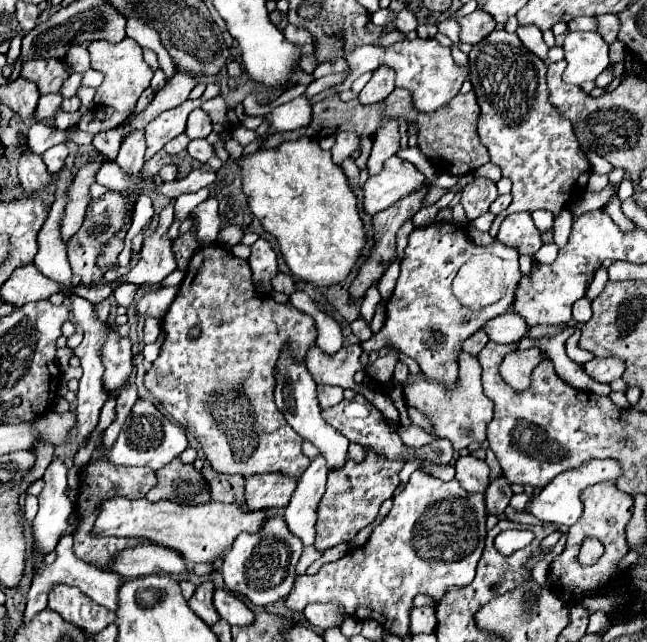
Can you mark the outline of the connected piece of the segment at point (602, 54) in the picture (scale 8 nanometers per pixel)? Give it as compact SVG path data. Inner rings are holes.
M569 31L563 49L567 61L563 73L565 83L581 85L585 81L595 81L595 77L611 63L609 47L597 31Z

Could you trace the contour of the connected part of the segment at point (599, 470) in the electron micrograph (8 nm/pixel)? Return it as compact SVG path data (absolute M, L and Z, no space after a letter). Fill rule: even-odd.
M591 459L587 463L583 463L581 467L573 467L561 475L557 475L557 479L553 479L549 485L545 485L541 489L539 495L535 495L529 513L533 513L537 519L541 521L551 521L551 523L559 523L559 525L573 525L579 515L581 515L581 507L583 503L579 501L579 491L595 485L599 481L617 481L621 477L621 463L617 463L615 459Z

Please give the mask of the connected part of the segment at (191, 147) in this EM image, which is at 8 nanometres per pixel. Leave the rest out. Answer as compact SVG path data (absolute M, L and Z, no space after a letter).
M191 139L189 145L187 145L187 153L189 153L191 157L195 157L197 161L205 163L205 161L209 161L209 159L215 155L215 149L213 149L213 145L209 145L209 143L203 141L203 139Z

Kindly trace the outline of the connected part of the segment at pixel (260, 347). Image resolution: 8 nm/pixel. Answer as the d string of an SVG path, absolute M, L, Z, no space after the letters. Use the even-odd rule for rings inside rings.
M213 243L199 247L191 257L179 293L161 319L161 331L165 341L153 367L145 373L145 387L183 429L195 435L215 471L243 477L281 471L299 477L309 467L311 461L301 453L303 439L285 423L273 401L273 375L281 345L289 343L294 359L305 362L306 352L315 343L315 323L309 315L291 303L279 305L271 297L257 295L253 291L249 263L235 257L221 243ZM193 327L201 329L199 337L189 337Z

